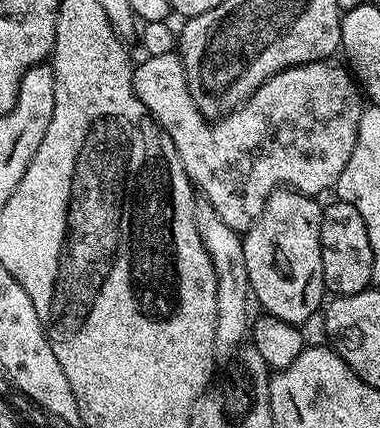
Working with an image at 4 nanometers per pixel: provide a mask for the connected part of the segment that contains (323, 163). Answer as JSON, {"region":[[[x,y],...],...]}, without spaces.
{"region":[[[176,51],[145,56],[142,61],[133,70],[133,89],[139,102],[143,102],[150,116],[169,135],[171,142],[175,142],[189,183],[214,208],[215,214],[238,234],[245,233],[255,218],[259,218],[265,199],[276,188],[294,188],[304,196],[316,197],[317,192],[325,192],[328,188],[330,191],[339,174],[343,174],[343,166],[347,166],[347,158],[351,158],[355,148],[363,107],[362,93],[344,67],[336,68],[333,62],[318,62],[284,68],[263,82],[263,86],[259,86],[241,107],[233,109],[228,116],[212,120],[195,106],[187,86],[185,68]]]}

